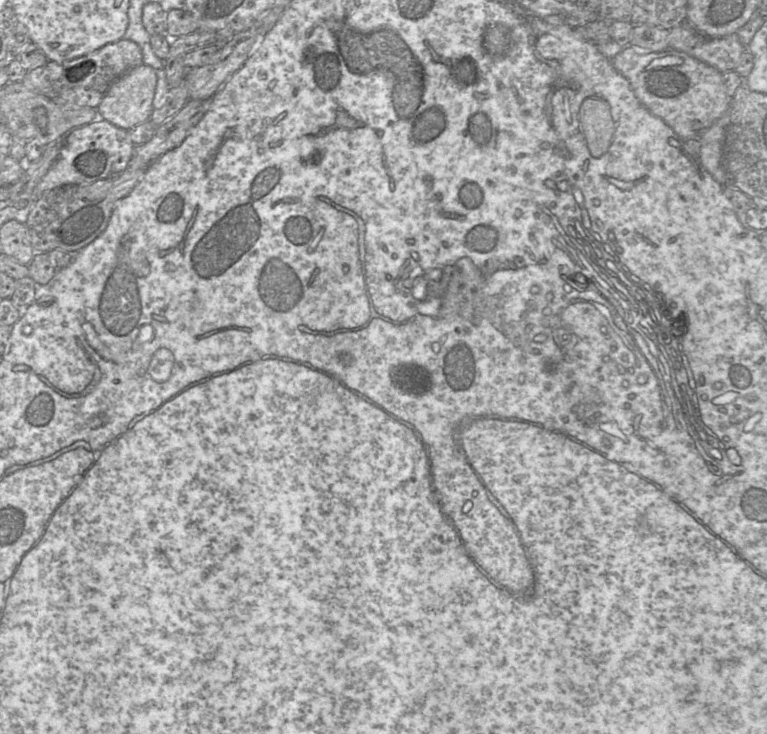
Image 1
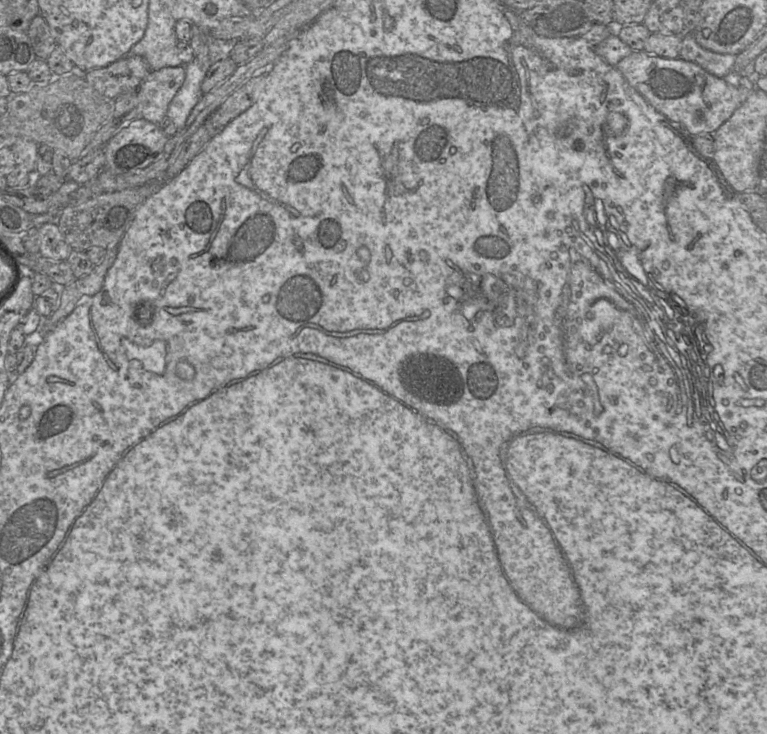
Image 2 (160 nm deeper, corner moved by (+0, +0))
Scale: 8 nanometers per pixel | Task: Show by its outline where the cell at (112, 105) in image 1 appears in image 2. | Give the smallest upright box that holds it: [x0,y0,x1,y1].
[137,66,184,124]

